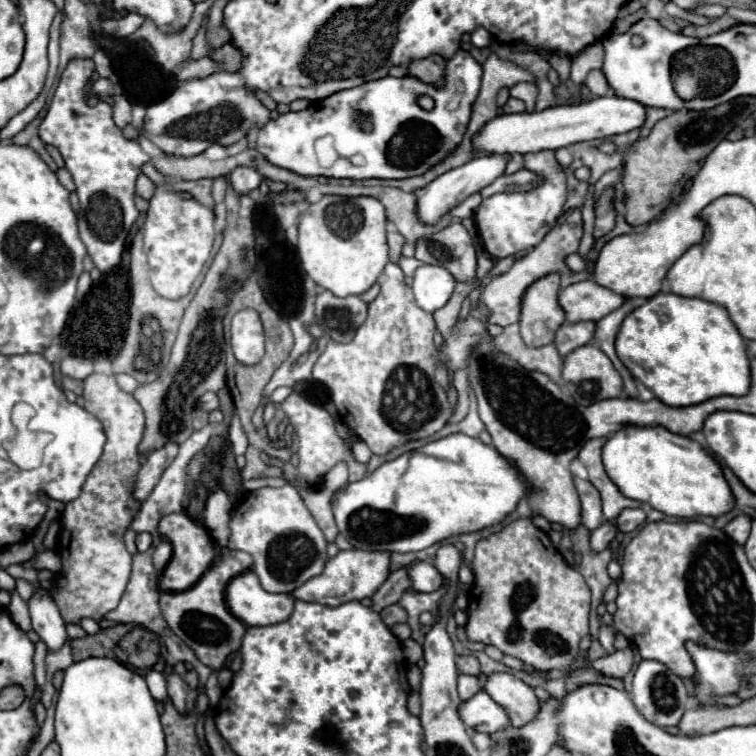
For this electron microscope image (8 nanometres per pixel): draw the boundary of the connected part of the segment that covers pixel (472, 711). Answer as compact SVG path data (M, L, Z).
M483 691L475 693L467 701L461 701L459 717L467 727L481 733L493 733L495 729L509 725L507 713L503 713L503 709L499 709L499 705L495 705L495 701Z

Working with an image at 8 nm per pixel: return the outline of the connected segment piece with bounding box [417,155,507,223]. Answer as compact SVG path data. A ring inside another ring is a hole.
M479 155L477 159L467 161L467 165L461 165L457 169L451 169L451 171L443 173L435 181L431 181L417 199L417 209L419 209L421 221L423 223L437 223L437 219L447 215L451 207L455 207L457 203L461 203L469 195L481 191L491 181L495 181L499 175L503 175L505 167L507 167L507 159L503 155Z

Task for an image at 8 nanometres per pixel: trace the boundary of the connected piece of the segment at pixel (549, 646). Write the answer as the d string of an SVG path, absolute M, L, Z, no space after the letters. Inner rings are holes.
M531 519L513 521L503 531L477 543L471 569L475 575L475 583L469 599L471 603L467 607L465 625L469 641L495 645L505 655L517 657L537 671L563 671L573 663L575 655L579 653L579 641L589 633L591 593L583 577L561 557L547 533L537 529Z

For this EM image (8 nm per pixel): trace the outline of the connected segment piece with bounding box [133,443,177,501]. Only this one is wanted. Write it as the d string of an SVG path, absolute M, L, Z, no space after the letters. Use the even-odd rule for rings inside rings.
M167 443L165 447L149 453L143 459L141 469L137 473L137 481L135 481L135 491L133 491L133 497L137 501L145 501L151 495L153 487L161 479L161 475L167 469L167 465L175 459L175 455L177 455L177 445L175 443Z

